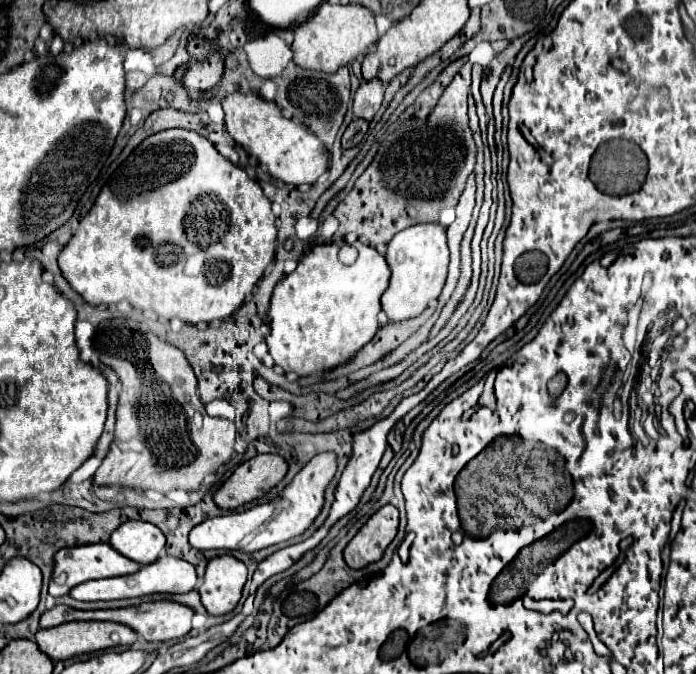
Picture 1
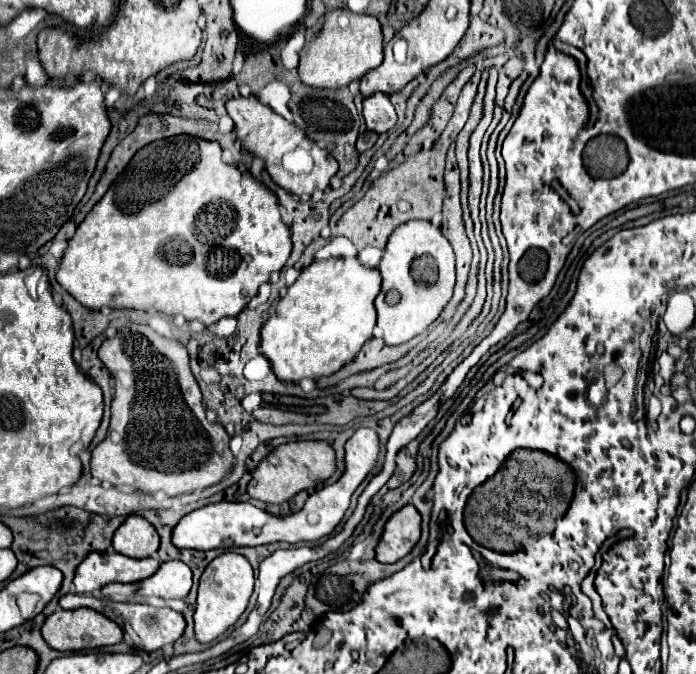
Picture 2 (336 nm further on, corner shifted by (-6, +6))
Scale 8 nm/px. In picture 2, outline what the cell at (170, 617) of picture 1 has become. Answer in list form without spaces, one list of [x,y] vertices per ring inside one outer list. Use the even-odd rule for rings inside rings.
[[[66,594],[60,598],[60,606],[64,610],[74,610],[74,608],[92,608],[100,614],[104,614],[106,618],[110,618],[112,622],[116,622],[122,632],[124,632],[124,642],[130,644],[134,650],[146,650],[146,652],[154,652],[164,648],[166,644],[174,644],[182,632],[184,632],[184,616],[172,608],[154,608],[148,604],[120,604],[120,602],[112,602],[112,600],[98,600],[90,594]]]

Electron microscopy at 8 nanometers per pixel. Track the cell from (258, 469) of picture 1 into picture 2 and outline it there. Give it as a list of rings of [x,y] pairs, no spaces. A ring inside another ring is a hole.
[[[322,440],[288,442],[274,448],[270,456],[276,456],[278,462],[272,464],[270,458],[264,458],[254,470],[252,480],[248,482],[248,494],[266,504],[284,504],[292,496],[296,496],[300,490],[314,488],[316,484],[328,480],[336,470],[336,452],[328,442],[322,442]]]

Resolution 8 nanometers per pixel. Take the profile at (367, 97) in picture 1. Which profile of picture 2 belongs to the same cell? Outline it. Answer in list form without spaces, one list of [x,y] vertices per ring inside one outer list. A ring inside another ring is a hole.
[[[376,92],[370,98],[364,98],[364,120],[368,130],[376,134],[388,132],[396,124],[396,110],[390,98],[382,92]]]

